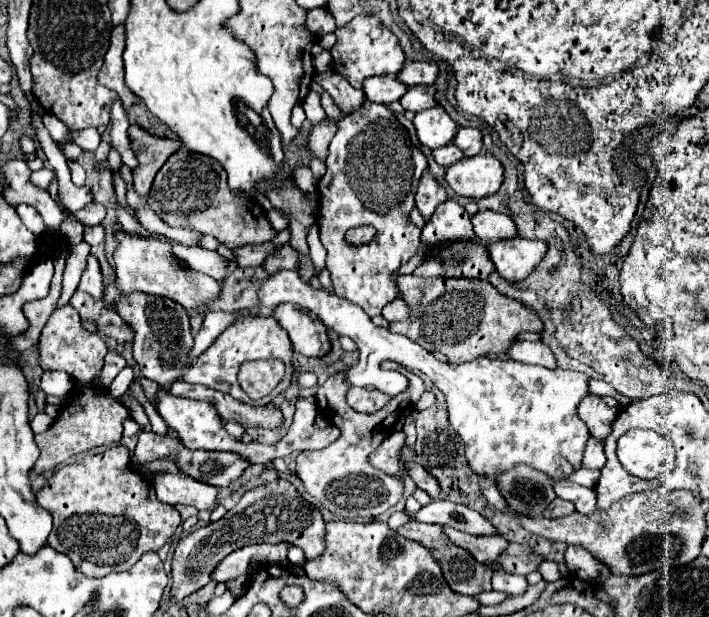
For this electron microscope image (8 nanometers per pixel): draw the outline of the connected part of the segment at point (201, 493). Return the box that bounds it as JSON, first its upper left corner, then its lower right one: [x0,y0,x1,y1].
[154,475,218,511]

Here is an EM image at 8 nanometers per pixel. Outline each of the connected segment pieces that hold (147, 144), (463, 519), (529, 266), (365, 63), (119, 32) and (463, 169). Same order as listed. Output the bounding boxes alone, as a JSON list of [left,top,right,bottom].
[[128,125,180,195],[410,501,498,535],[486,237,546,283],[330,15,406,89],[98,27,136,109],[446,153,504,199]]

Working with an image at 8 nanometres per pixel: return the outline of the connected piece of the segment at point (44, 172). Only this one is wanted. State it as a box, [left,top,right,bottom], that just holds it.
[32,167,56,189]

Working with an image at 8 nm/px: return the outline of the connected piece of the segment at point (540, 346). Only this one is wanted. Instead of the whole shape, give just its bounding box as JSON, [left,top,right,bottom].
[506,341,556,369]

